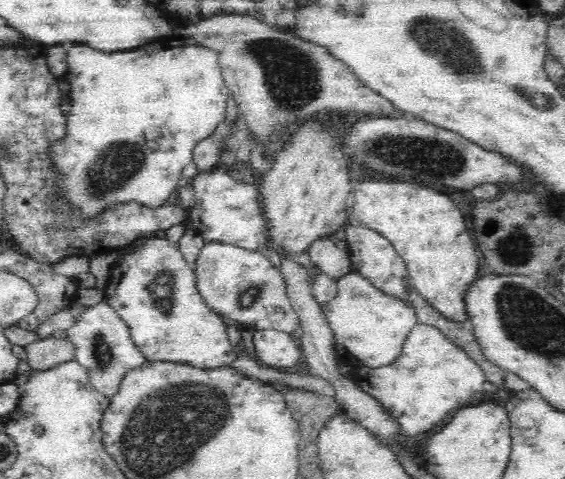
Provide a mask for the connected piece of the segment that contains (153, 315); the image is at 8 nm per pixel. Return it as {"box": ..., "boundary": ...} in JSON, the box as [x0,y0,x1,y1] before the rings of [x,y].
{"box":[104,238,236,370],"boundary":[[[153,238],[149,239],[144,244],[137,246],[134,251],[130,253],[120,253],[115,260],[106,286],[104,286],[105,298],[114,307],[118,316],[123,320],[123,323],[129,328],[131,339],[140,352],[146,357],[147,361],[154,362],[170,362],[187,364],[190,367],[199,368],[199,370],[216,370],[216,368],[233,368],[232,364],[236,362],[236,352],[232,351],[233,344],[230,342],[230,337],[227,335],[227,321],[223,320],[213,310],[210,310],[199,296],[198,291],[195,290],[195,274],[193,267],[189,266],[182,253],[174,246],[167,238]]]}

